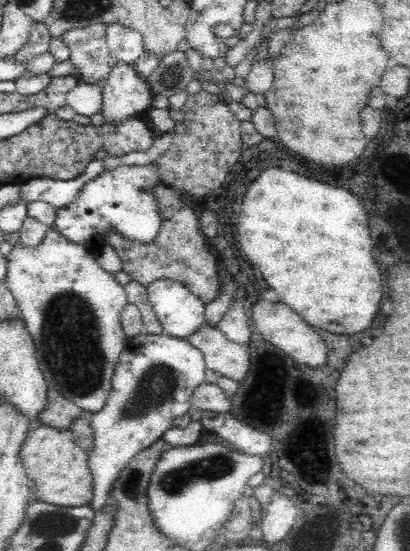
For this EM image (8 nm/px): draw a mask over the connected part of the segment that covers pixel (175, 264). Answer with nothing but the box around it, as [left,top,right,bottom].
[105,183,222,303]

